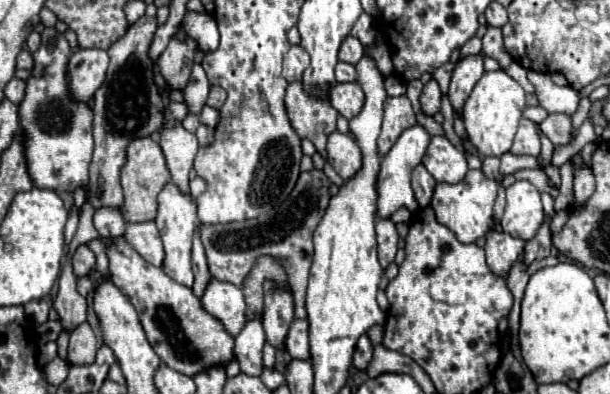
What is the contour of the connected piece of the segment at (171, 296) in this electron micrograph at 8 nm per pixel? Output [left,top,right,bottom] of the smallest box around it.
[104,237,234,377]

